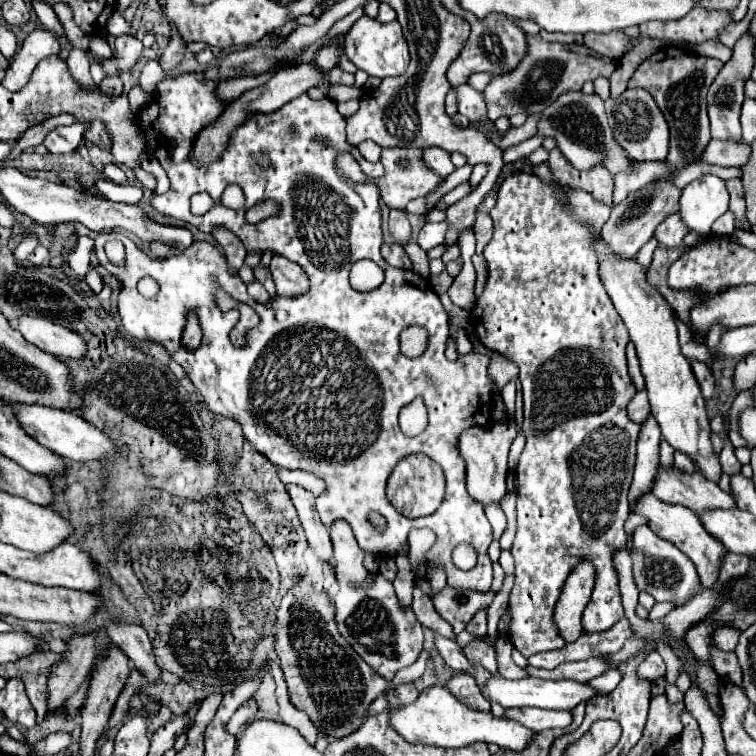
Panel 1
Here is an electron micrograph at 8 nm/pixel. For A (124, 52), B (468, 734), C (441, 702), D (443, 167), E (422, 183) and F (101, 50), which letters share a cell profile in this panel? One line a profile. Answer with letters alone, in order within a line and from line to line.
A
B C
D
E
F

